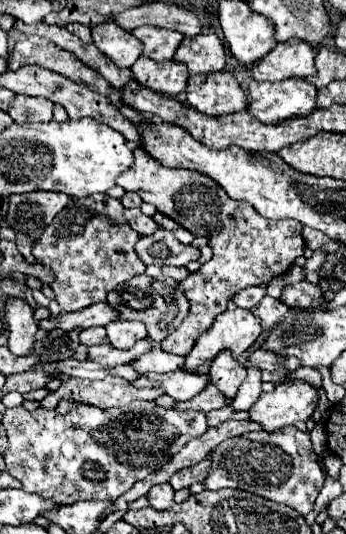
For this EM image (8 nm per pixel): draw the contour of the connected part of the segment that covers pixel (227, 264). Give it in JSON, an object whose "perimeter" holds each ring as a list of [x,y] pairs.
{"perimeter":[[[140,147],[134,149],[132,167],[128,167],[116,183],[124,191],[136,193],[144,203],[152,203],[160,213],[174,219],[190,233],[208,237],[212,249],[212,259],[178,283],[188,297],[190,313],[182,325],[160,343],[168,353],[188,355],[196,337],[214,323],[218,313],[226,311],[228,301],[238,291],[252,285],[264,285],[270,279],[284,275],[294,261],[304,255],[306,243],[302,237],[302,223],[296,223],[296,219],[264,219],[262,215],[256,215],[256,209],[250,203],[228,199],[214,179],[188,169],[162,167],[148,153],[140,151]]]}

